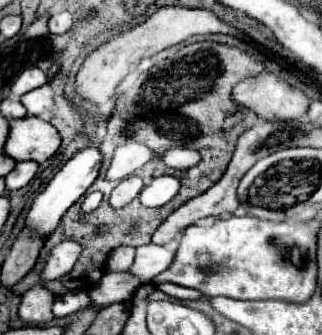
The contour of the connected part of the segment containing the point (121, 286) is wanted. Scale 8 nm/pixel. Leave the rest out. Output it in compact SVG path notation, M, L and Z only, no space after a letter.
M105 271L103 279L89 291L91 305L103 307L109 303L126 301L132 297L136 287L140 285L139 280L127 271L123 273Z

